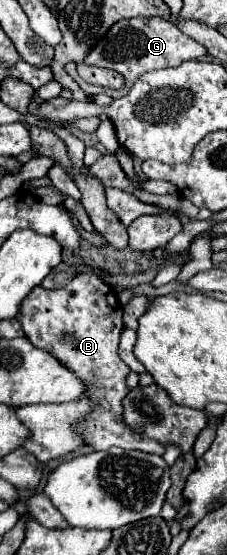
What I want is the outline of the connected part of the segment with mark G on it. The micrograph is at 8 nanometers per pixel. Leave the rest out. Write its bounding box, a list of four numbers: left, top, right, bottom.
[65,17,207,97]

